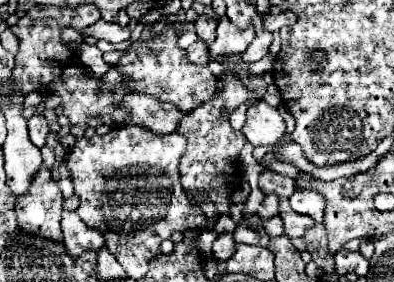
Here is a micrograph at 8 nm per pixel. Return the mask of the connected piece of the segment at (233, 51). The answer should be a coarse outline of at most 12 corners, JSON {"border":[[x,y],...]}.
{"border":[[219,19],[211,57],[237,55],[255,39],[255,27]]}

